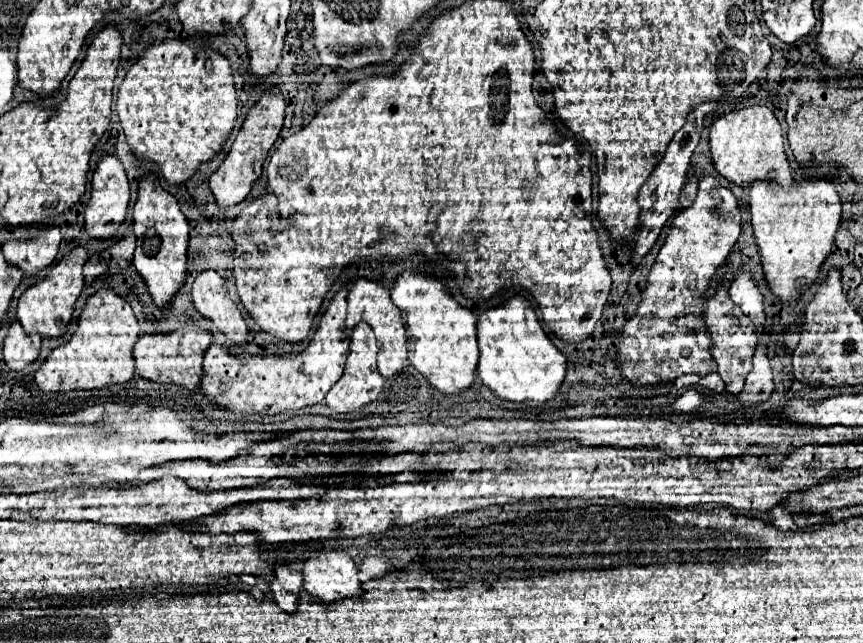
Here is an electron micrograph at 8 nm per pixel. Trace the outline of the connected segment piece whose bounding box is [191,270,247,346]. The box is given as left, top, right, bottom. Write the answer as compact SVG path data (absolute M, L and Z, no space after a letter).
M207 270L197 274L191 294L197 312L211 320L233 346L243 346L247 342L247 324L235 302L229 298L225 280L217 272Z

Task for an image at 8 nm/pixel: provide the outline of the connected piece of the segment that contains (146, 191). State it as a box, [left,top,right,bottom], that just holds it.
[133,174,189,308]

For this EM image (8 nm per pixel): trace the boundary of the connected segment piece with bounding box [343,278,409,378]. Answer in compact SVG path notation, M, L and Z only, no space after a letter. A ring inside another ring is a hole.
M359 278L349 294L347 294L347 318L345 318L345 336L343 338L349 338L349 334L353 332L353 328L359 324L359 322L367 322L373 332L375 332L375 338L377 338L377 346L379 346L379 372L383 378L391 378L393 374L401 372L403 368L409 366L409 360L407 360L407 336L405 336L405 326L403 326L403 320L401 320L401 312L397 310L397 306L391 302L389 298L389 290L383 288L381 284L377 282L371 282L371 280L365 280L365 278Z

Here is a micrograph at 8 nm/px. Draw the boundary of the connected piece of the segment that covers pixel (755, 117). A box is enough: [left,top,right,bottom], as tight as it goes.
[709,106,793,188]

